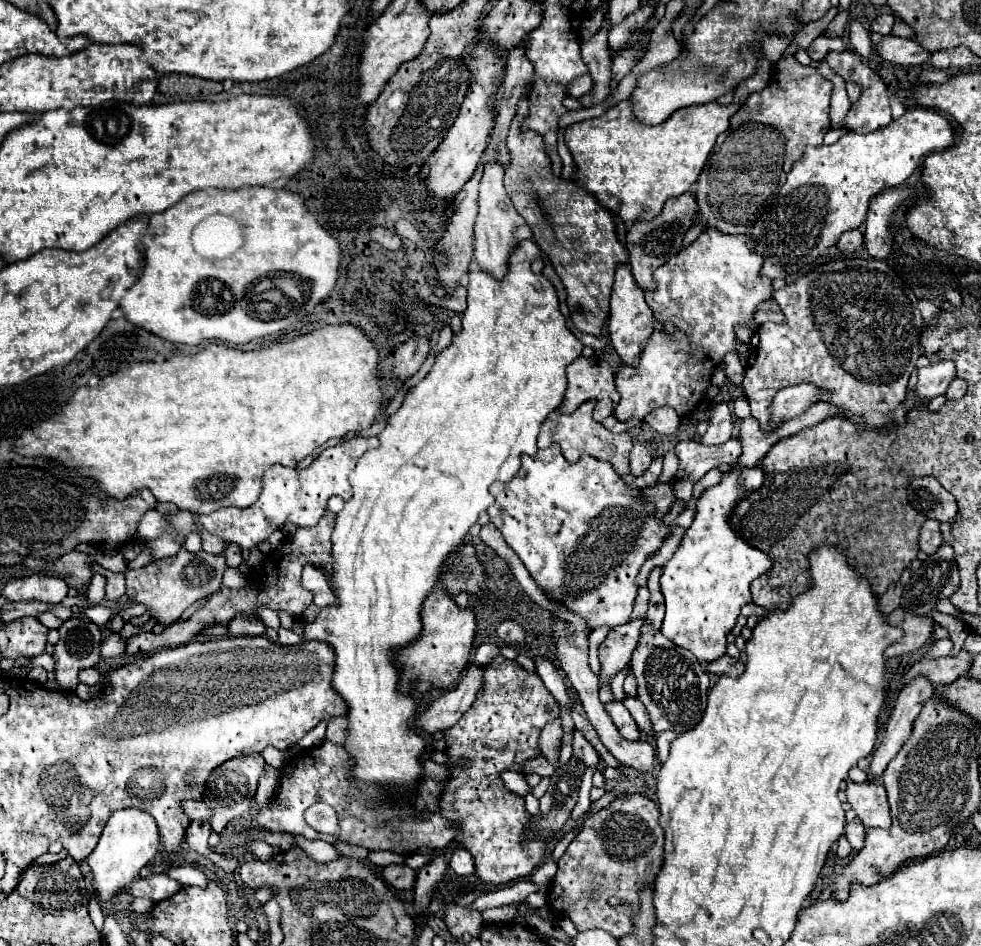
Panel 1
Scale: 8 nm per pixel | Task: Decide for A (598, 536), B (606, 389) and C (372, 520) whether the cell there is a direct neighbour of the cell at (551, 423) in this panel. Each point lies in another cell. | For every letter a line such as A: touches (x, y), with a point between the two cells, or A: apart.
A: touches (580, 456)
B: touches (580, 405)
C: touches (540, 427)

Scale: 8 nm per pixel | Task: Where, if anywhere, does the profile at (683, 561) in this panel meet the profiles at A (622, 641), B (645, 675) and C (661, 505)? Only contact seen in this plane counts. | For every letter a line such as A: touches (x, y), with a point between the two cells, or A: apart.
A: apart
B: touches (682, 647)
C: apart

